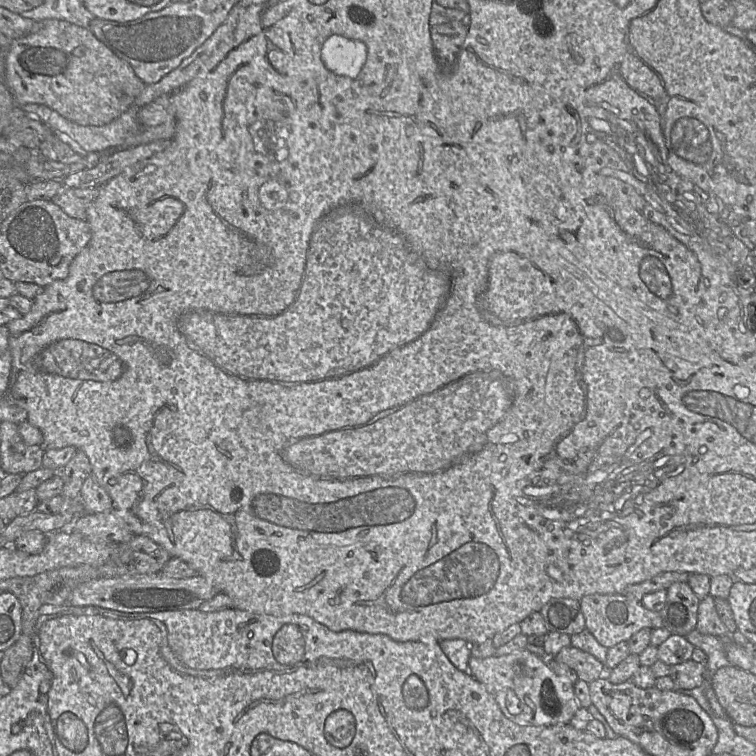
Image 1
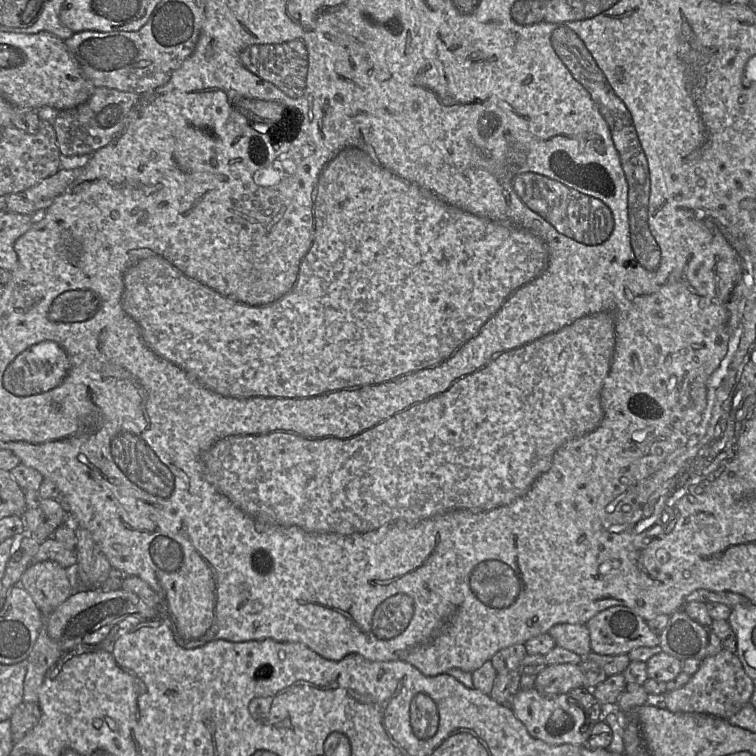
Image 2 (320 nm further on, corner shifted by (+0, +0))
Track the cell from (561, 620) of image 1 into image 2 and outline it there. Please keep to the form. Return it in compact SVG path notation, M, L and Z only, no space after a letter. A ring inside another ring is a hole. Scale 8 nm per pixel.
M557 624L550 628L548 634L553 637L556 645L580 656L587 656L592 651L589 629L585 624Z

